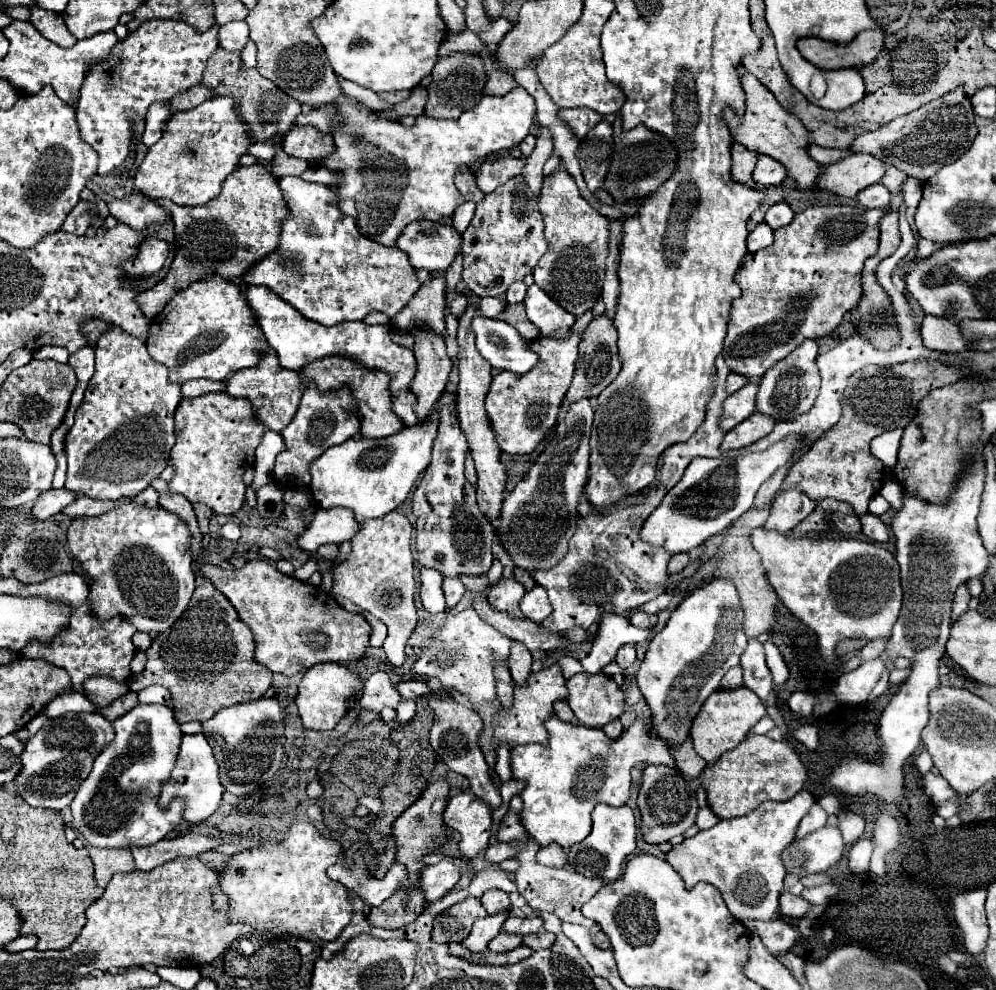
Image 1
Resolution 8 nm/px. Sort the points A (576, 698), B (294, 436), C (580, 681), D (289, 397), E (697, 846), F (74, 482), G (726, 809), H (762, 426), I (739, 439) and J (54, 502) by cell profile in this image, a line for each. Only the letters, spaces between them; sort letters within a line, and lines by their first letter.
A C
B
D
E
F
G
H I
J

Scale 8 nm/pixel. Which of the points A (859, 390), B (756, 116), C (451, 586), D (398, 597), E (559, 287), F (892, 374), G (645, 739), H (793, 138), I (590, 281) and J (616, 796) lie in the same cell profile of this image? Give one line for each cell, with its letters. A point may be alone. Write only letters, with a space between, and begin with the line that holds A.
A F
B H
C
D
E I
G J

